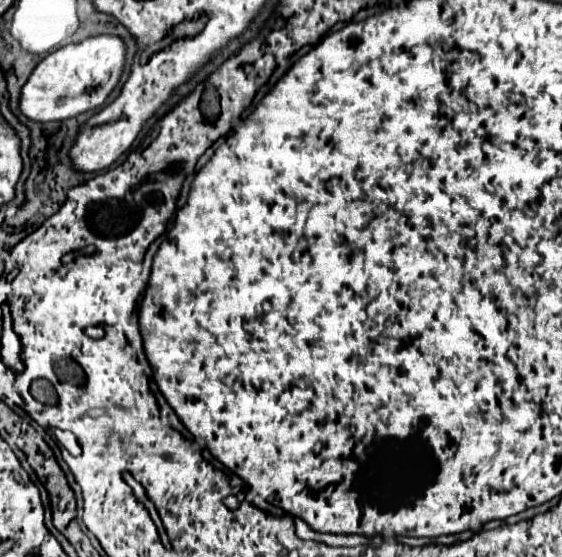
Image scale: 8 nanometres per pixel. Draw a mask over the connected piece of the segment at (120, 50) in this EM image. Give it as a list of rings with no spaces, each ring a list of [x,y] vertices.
[[[100,34],[48,54],[22,88],[20,110],[36,122],[56,122],[100,108],[120,82],[126,66],[126,44],[116,34]]]

